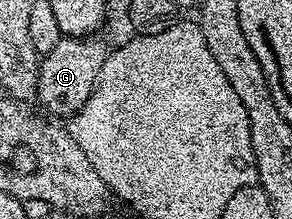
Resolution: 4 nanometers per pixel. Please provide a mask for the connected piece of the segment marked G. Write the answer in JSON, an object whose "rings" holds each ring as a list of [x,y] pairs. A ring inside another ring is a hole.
{"rings":[[[61,36],[60,42],[54,47],[54,51],[43,54],[38,65],[36,96],[39,104],[44,104],[53,113],[53,115],[51,114],[53,118],[71,118],[72,114],[86,103],[86,99],[90,99],[106,56],[106,49],[92,40],[96,39]]]}

